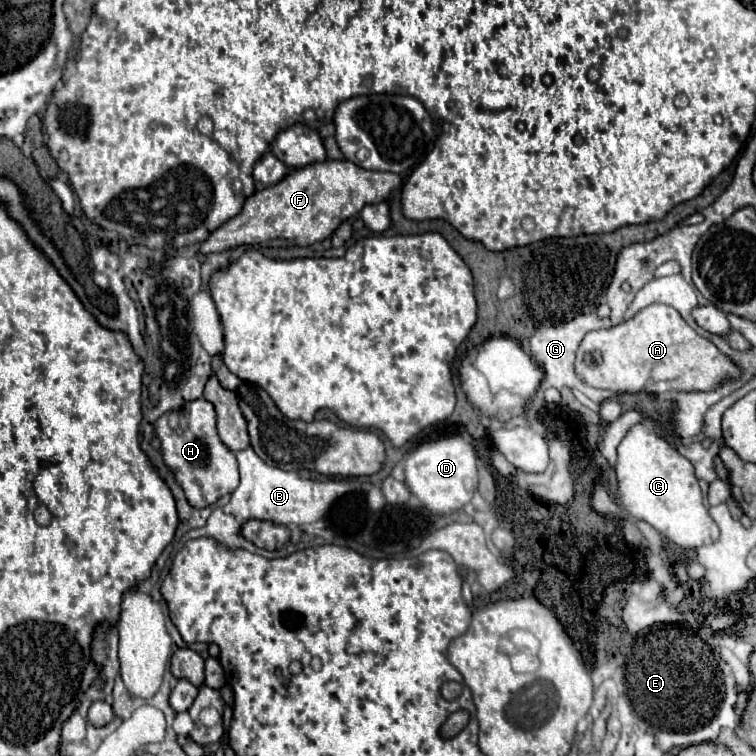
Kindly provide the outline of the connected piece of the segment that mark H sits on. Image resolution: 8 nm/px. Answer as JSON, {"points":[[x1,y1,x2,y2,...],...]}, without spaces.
{"points":[[198,398,186,402,180,410,176,410,176,414,178,420,168,420,168,414,156,420,156,434,162,444,164,462,174,472,178,484,182,484,190,504,194,508,204,508,238,486,238,460,236,454,220,440,216,432,216,410,208,400]]}

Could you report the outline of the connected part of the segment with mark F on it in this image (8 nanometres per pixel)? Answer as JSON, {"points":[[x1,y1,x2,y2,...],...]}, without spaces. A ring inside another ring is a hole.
{"points":[[324,160,324,162,314,162,304,168,292,168,288,174,276,182,274,186,268,186,260,192,254,192,252,196,246,198,244,208,238,216,222,224,218,230,210,234,210,238,200,246,202,254,208,252,222,252,228,248,236,248,242,244,258,244,258,240,272,240,272,246,308,246,314,242,320,242,350,216,358,214,366,204,378,204,386,200,392,192,392,188,400,186,402,178,394,172,380,172,380,170,366,170,360,168,358,164,350,160]]}

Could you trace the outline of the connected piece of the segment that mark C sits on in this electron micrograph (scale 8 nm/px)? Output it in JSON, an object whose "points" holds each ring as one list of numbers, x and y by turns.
{"points":[[642,418,618,444,618,462,614,466,618,482,618,500,634,518,648,522,660,534,680,548,698,548,718,538,718,528,708,516,694,466,668,440,656,434,656,422]]}

